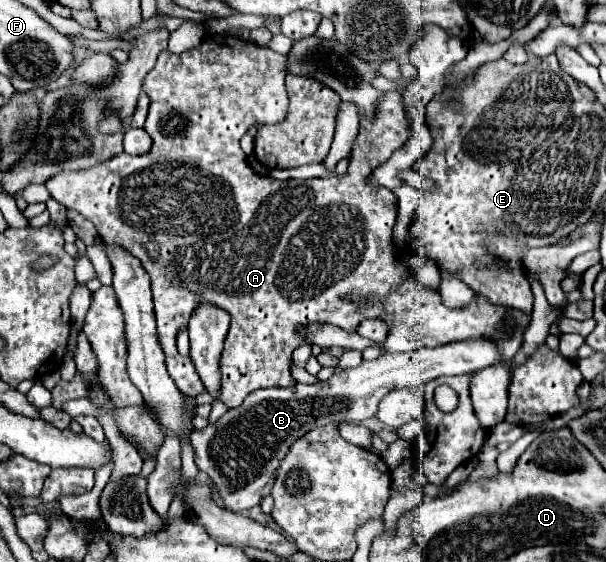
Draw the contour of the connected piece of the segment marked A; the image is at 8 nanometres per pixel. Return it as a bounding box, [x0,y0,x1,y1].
[46,34,530,408]

